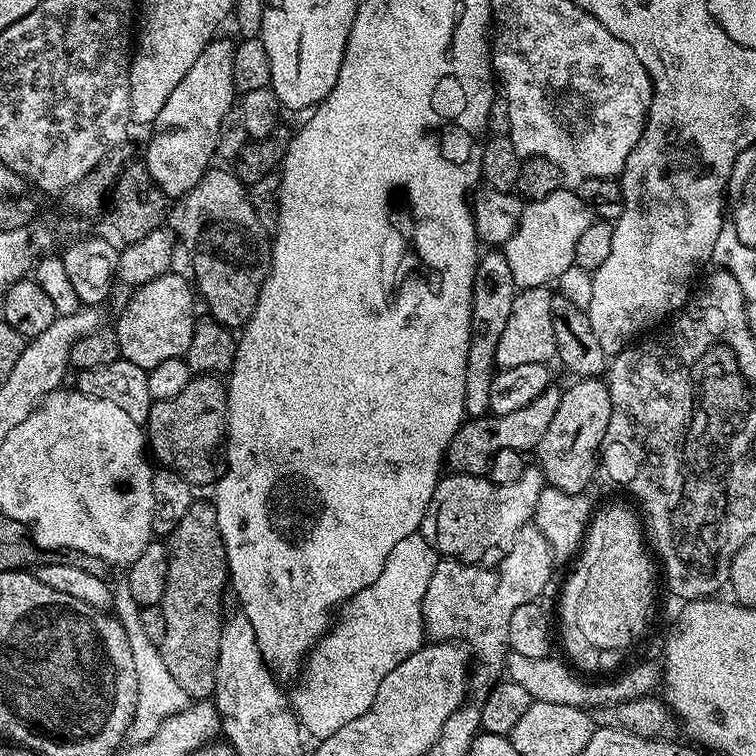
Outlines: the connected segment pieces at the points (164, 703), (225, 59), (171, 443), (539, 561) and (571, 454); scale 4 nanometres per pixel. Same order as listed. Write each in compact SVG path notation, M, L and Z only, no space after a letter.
M139 622L123 623L123 629L130 645L130 654L134 659L134 672L138 679L138 702L135 704L135 718L131 720L126 737L127 741L133 745L152 738L166 718L172 717L188 707L190 698L182 686L179 686L178 682L171 677L170 670L166 668L166 662L162 660L159 645L147 640L147 633L144 633Z
M217 38L209 42L206 50L198 54L194 66L186 70L186 78L174 86L162 114L158 114L148 149L142 162L148 168L156 187L169 198L183 198L213 167L218 146L218 126L222 118L237 103L238 93L234 86L233 41Z
M196 374L177 397L153 400L146 425L146 444L157 465L174 469L190 485L212 486L222 475L222 445L227 423L225 381L216 374Z
M529 522L516 533L514 539L511 541L510 549L512 552L508 552L504 556L504 561L497 566L496 569L492 568L476 568L475 563L465 562L459 558L444 558L437 563L436 569L434 570L433 576L430 577L430 586L426 586L426 598L422 598L422 618L424 619L424 631L433 641L439 642L442 640L450 640L453 642L459 642L467 646L474 653L474 660L480 663L480 669L475 669L474 680L480 684L487 685L489 682L495 681L497 677L505 671L506 668L506 657L510 651L508 646L508 635L510 634L510 618L514 615L514 610L518 610L518 606L523 604L531 604L541 599L540 595L544 592L544 587L552 580L552 564L554 565L554 557L550 546L546 542L546 538L542 534L542 530L538 530L535 523Z
M586 376L571 381L573 384L561 391L558 410L546 434L542 434L542 442L534 450L538 467L544 472L544 479L558 490L583 493L584 487L598 472L600 447L606 438L606 426L610 426L612 403L610 390L603 379Z

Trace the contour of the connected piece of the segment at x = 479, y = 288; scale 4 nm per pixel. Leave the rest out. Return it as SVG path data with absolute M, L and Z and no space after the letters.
M485 251L476 265L475 284L472 291L470 348L466 360L466 398L464 411L472 418L485 416L490 410L490 387L498 370L495 354L503 338L508 316L516 295L509 263L501 251Z

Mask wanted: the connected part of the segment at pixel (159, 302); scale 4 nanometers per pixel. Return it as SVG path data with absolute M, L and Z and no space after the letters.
M170 270L165 276L139 285L133 292L136 293L129 298L120 321L114 325L120 356L146 369L159 366L166 359L183 357L190 346L190 338L194 338L198 319L193 285Z

